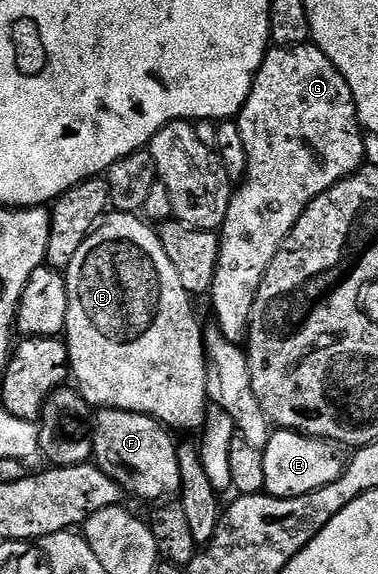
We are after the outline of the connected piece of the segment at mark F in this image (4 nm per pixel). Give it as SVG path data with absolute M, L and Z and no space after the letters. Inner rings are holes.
M120 408L98 409L93 416L93 463L111 476L124 493L132 492L143 500L166 501L179 492L181 482L177 444L170 435L152 416Z

